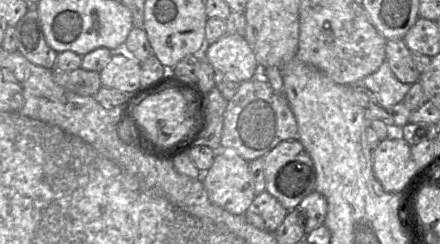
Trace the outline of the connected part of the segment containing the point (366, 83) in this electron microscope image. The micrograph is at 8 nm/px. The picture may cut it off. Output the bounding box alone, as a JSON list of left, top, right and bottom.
[360,61,411,108]

